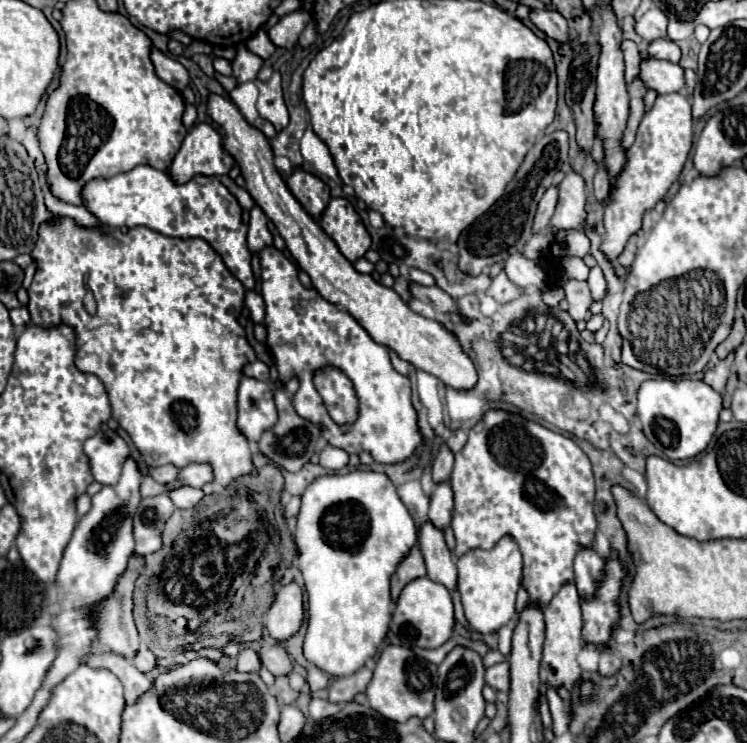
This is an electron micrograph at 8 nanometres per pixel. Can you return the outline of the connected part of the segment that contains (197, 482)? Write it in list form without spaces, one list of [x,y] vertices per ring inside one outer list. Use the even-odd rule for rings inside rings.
[[[188,464],[180,470],[176,482],[166,484],[166,492],[176,490],[180,486],[192,486],[192,488],[202,488],[206,482],[212,482],[212,468],[208,464]]]

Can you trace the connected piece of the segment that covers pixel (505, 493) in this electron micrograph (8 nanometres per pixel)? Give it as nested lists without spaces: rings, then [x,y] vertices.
[[[488,410],[482,420],[470,428],[466,446],[454,456],[456,464],[450,478],[454,492],[454,556],[462,556],[474,548],[490,550],[504,536],[514,538],[524,558],[522,588],[526,588],[532,604],[544,610],[564,584],[574,582],[572,564],[578,550],[590,548],[594,542],[594,476],[588,456],[572,438],[506,410]]]

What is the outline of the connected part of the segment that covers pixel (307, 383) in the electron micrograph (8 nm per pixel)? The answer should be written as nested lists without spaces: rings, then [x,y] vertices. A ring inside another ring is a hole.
[[[274,246],[260,252],[262,284],[260,292],[266,306],[266,344],[274,356],[282,382],[292,376],[300,380],[300,388],[292,396],[296,414],[308,422],[322,426],[322,436],[348,454],[370,452],[376,462],[398,464],[414,454],[422,442],[418,414],[410,398],[408,376],[398,374],[388,358],[388,348],[370,338],[370,334],[342,308],[324,300],[316,290],[308,290],[298,280],[296,266]],[[320,366],[338,366],[354,382],[360,398],[360,416],[350,426],[338,426],[328,416],[320,394],[314,388],[312,372]]]

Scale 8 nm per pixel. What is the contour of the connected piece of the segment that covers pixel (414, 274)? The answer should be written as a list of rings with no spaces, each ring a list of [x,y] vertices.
[[[414,268],[410,270],[410,280],[424,286],[435,285],[435,280],[429,273]]]

